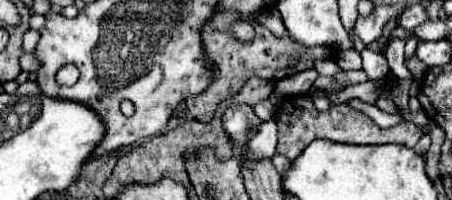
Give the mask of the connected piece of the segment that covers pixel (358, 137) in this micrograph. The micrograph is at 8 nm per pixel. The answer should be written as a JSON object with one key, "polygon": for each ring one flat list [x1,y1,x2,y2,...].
{"polygon":[[307,96,283,98,275,120,279,126,277,152,285,154,289,160,295,160,315,138,327,138,345,144,403,144,409,148,413,148,421,138,421,130,413,122,401,122,399,128,379,128,369,116,365,116,363,112,355,112,347,104,331,104,329,112,319,112]]}

